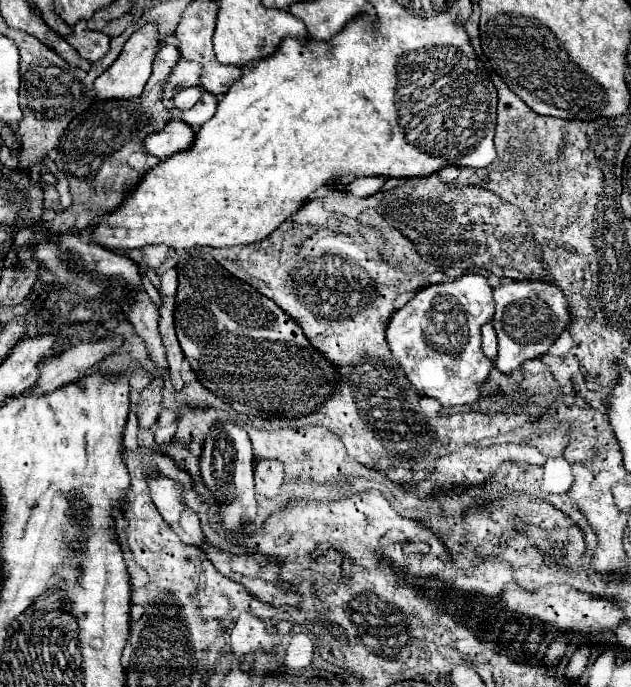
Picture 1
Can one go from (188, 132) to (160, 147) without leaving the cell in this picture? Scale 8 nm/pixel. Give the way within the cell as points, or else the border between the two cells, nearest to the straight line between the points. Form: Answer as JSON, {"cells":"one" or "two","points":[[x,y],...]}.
{"cells":"one","points":[[166,148]]}

